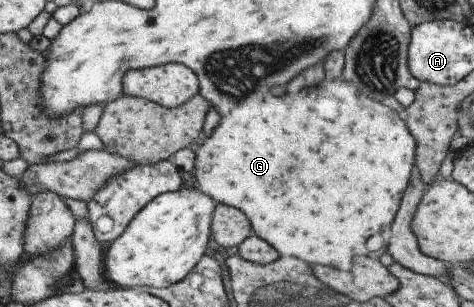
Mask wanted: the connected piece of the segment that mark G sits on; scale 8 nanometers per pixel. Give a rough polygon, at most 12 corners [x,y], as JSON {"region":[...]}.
{"region":[[346,80],[193,148],[280,257],[385,252],[415,140]]}

